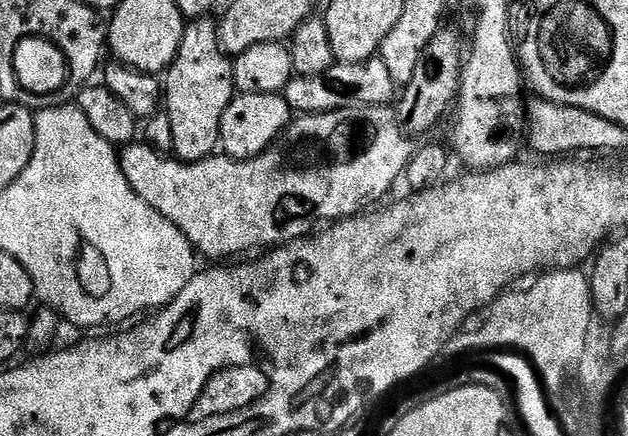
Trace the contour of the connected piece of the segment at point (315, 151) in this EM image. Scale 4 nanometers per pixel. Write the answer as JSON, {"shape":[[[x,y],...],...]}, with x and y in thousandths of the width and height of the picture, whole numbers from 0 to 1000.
{"shape":[[[584,243],[583,248],[564,248],[562,252],[533,252],[524,261],[487,261],[473,268],[460,287],[459,296],[446,310],[438,330],[417,346],[408,362],[393,367],[361,358],[339,358],[336,362],[323,362],[314,372],[290,372],[279,358],[269,358],[266,351],[247,344],[244,335],[237,335],[234,323],[229,321],[209,326],[205,335],[196,337],[189,346],[189,356],[191,383],[201,404],[201,413],[207,413],[210,436],[220,440],[220,450],[226,450],[226,459],[232,459],[232,468],[239,468],[239,477],[245,477],[245,486],[264,495],[264,505],[271,505],[271,514],[277,514],[287,525],[296,541],[296,550],[303,550],[303,560],[314,585],[325,589],[326,583],[331,592],[344,592],[338,596],[369,596],[374,594],[369,592],[374,583],[395,587],[400,585],[395,583],[400,573],[409,571],[408,576],[412,576],[416,569],[449,564],[454,555],[473,555],[478,546],[492,544],[511,514],[540,509],[543,500],[565,500],[581,477],[591,475],[586,472],[591,463],[599,463],[604,454],[615,452],[623,440],[624,424],[635,408],[639,415],[645,406],[656,365],[658,342],[658,319],[643,305],[643,291],[637,287],[629,250],[608,243]]]}

